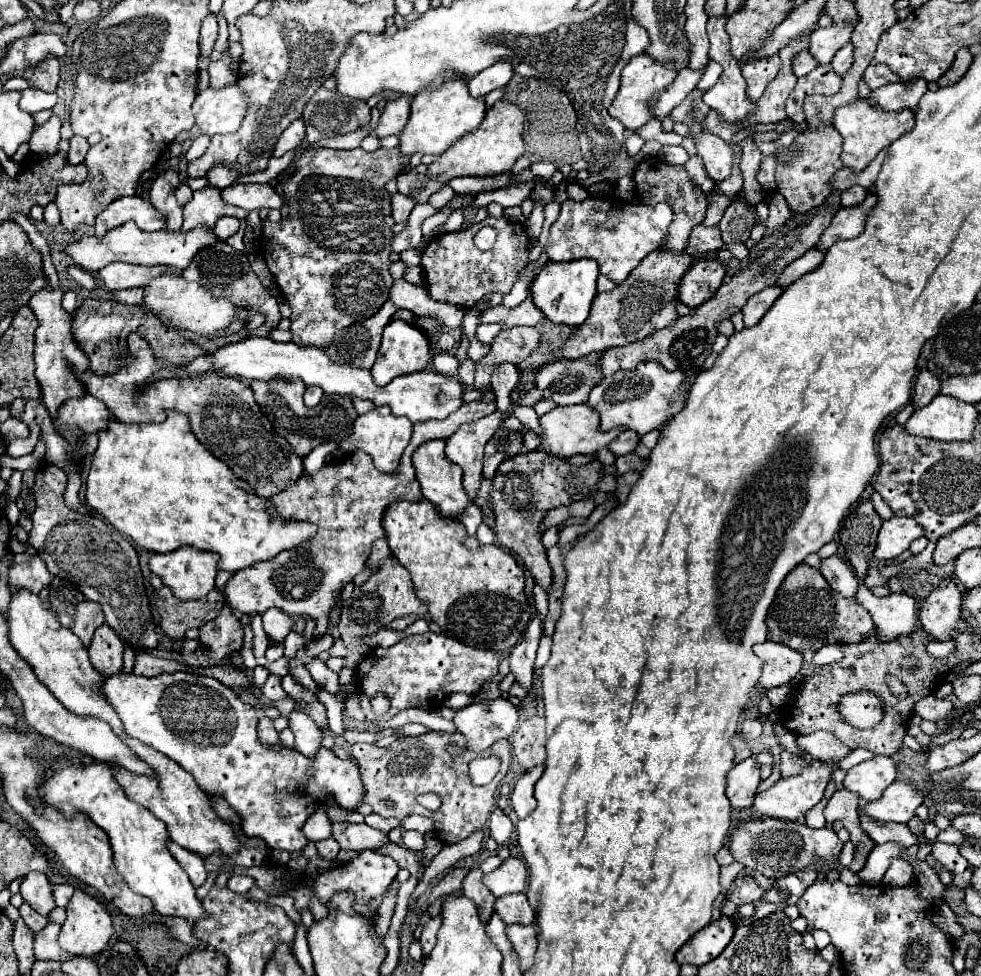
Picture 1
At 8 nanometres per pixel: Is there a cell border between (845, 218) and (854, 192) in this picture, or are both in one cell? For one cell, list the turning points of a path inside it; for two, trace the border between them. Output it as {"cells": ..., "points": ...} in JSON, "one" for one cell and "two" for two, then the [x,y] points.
{"cells":"two","points":[[841,207],[850,208],[861,205],[864,202],[864,199],[866,199],[867,197],[867,190]]}

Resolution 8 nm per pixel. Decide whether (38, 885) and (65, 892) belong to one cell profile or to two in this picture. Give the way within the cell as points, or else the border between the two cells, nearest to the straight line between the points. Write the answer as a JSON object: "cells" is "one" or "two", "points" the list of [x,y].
{"cells":"two","points":[[53,885],[53,896],[55,899],[56,907]]}

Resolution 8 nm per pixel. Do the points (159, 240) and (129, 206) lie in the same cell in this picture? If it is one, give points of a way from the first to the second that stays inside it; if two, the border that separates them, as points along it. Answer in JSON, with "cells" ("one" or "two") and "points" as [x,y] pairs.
{"cells":"two","points":[[92,233],[95,233],[97,236],[103,236],[110,229],[122,226],[128,221],[134,222],[142,231],[148,231],[149,233],[164,230]]}

